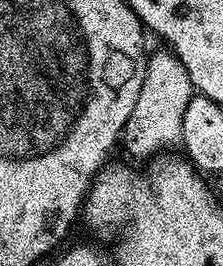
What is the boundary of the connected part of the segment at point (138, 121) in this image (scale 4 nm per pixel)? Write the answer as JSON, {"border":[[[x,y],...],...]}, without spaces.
{"border":[[[161,50],[151,52],[146,60],[144,83],[120,136],[121,146],[124,145],[136,159],[149,160],[163,152],[160,150],[181,142],[184,112],[194,94],[191,78],[183,63],[172,51]]]}

